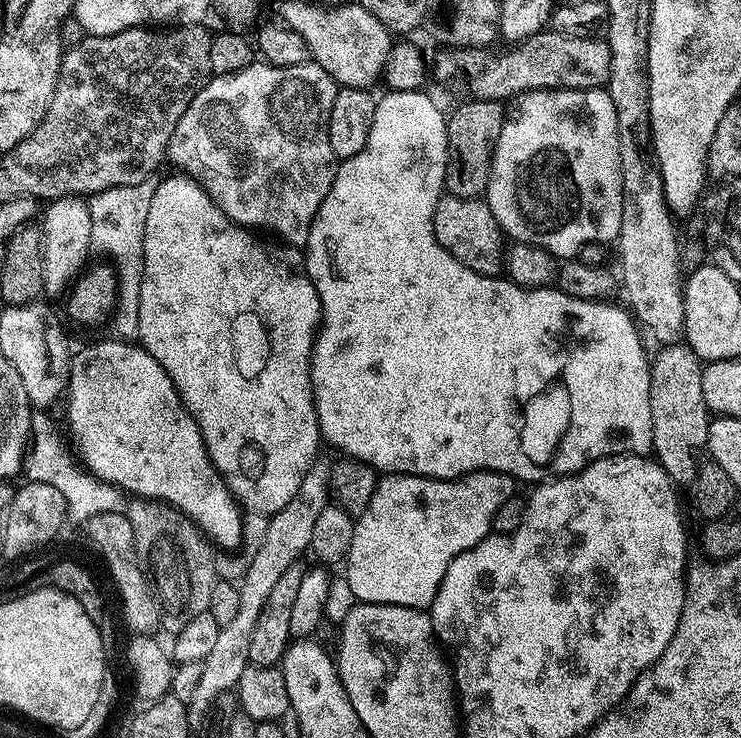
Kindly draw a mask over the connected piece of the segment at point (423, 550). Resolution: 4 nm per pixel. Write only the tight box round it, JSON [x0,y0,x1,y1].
[346,472,517,610]

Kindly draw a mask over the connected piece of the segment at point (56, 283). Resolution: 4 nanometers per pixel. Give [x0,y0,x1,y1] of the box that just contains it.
[42,196,92,299]

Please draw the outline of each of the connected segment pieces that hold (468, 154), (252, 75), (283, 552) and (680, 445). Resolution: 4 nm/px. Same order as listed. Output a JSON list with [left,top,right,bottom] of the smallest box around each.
[[444,98,506,200],[167,62,338,249],[188,463,330,717],[650,345,710,486]]

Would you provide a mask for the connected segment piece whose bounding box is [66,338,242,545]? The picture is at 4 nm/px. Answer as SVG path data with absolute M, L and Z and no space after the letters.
M123 338L111 339L88 344L72 357L66 401L68 422L76 435L79 459L94 475L106 483L115 484L125 493L167 502L179 508L217 545L238 542L242 536L242 509L224 485L220 472L212 465L202 434L180 401L174 382L170 382L166 370L162 370L162 366L158 366L158 362L154 362L152 355L139 343Z

